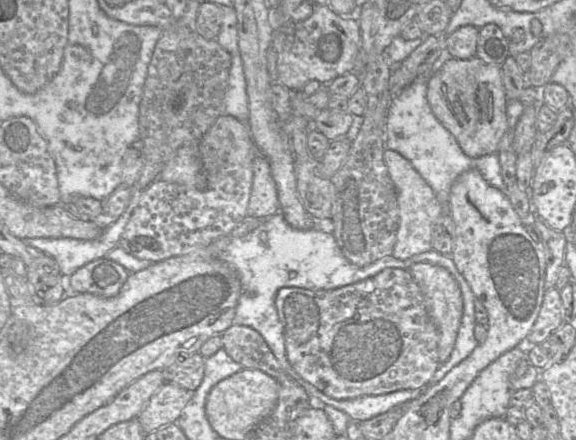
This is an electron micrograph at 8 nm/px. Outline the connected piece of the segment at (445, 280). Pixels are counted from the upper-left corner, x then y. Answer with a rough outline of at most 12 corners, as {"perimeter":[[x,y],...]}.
{"perimeter":[[447,269],[409,271],[438,330],[438,360],[454,348],[463,315],[460,286]]}

